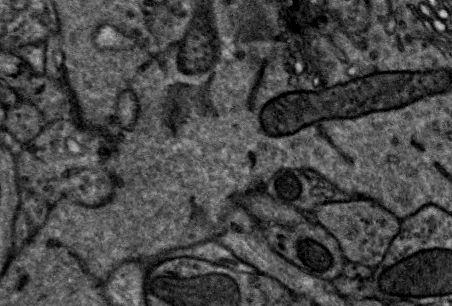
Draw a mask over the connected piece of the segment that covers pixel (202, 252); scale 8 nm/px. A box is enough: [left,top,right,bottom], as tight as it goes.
[166,239,258,273]

